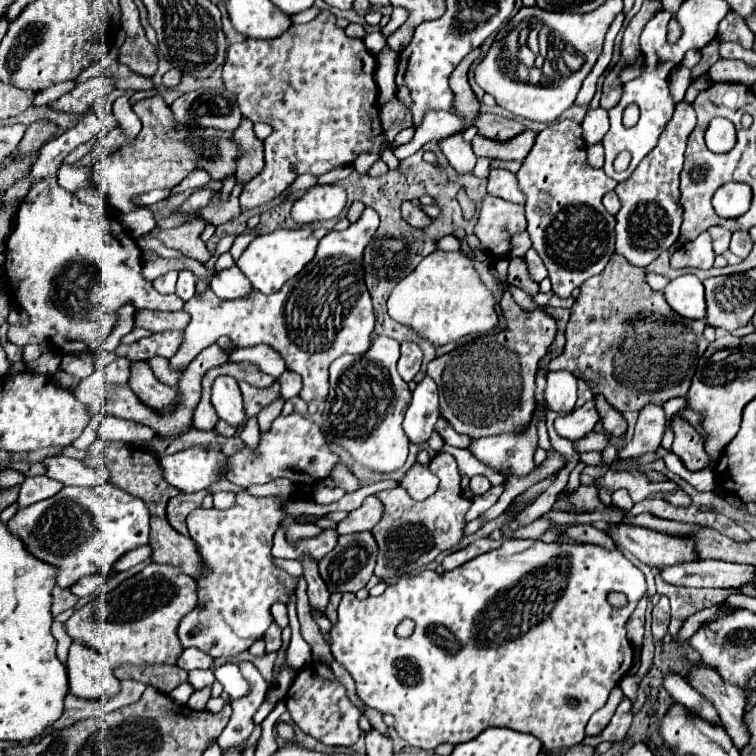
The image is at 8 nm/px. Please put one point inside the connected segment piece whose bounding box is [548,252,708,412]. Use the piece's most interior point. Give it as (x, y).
(629, 345)

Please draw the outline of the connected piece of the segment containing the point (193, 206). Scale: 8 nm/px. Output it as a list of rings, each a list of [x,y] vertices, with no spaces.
[[[196,190],[196,192],[184,202],[184,206],[180,208],[180,212],[184,212],[184,214],[194,214],[198,208],[206,206],[206,204],[210,202],[210,198],[212,198],[212,192],[210,192],[210,190]]]

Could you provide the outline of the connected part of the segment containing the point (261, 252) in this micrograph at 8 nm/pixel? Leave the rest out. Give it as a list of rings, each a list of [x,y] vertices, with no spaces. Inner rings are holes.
[[[302,226],[298,230],[278,228],[270,234],[258,236],[240,256],[236,266],[244,272],[244,276],[252,282],[252,286],[262,294],[272,294],[280,290],[290,278],[294,278],[316,254],[318,240],[314,238],[314,230],[310,226]]]

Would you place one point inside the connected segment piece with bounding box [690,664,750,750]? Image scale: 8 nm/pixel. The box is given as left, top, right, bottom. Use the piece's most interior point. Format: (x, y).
(729, 702)

